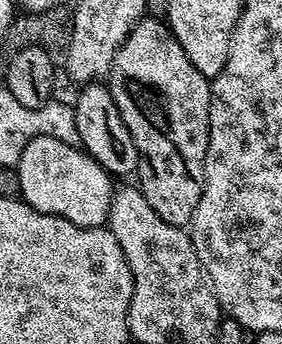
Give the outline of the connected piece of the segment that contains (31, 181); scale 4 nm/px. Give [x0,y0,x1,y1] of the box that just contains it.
[17,137,113,228]

